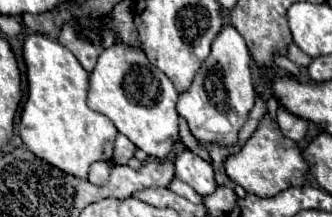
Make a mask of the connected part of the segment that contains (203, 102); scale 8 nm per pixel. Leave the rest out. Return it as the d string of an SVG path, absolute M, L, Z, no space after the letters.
M224 26L216 36L216 40L212 42L212 52L202 62L190 88L180 92L176 112L180 118L188 122L192 136L200 144L204 146L218 144L228 148L238 142L238 132L242 130L256 102L256 92L252 86L248 62L250 62L250 54L244 38L238 34L234 26Z

